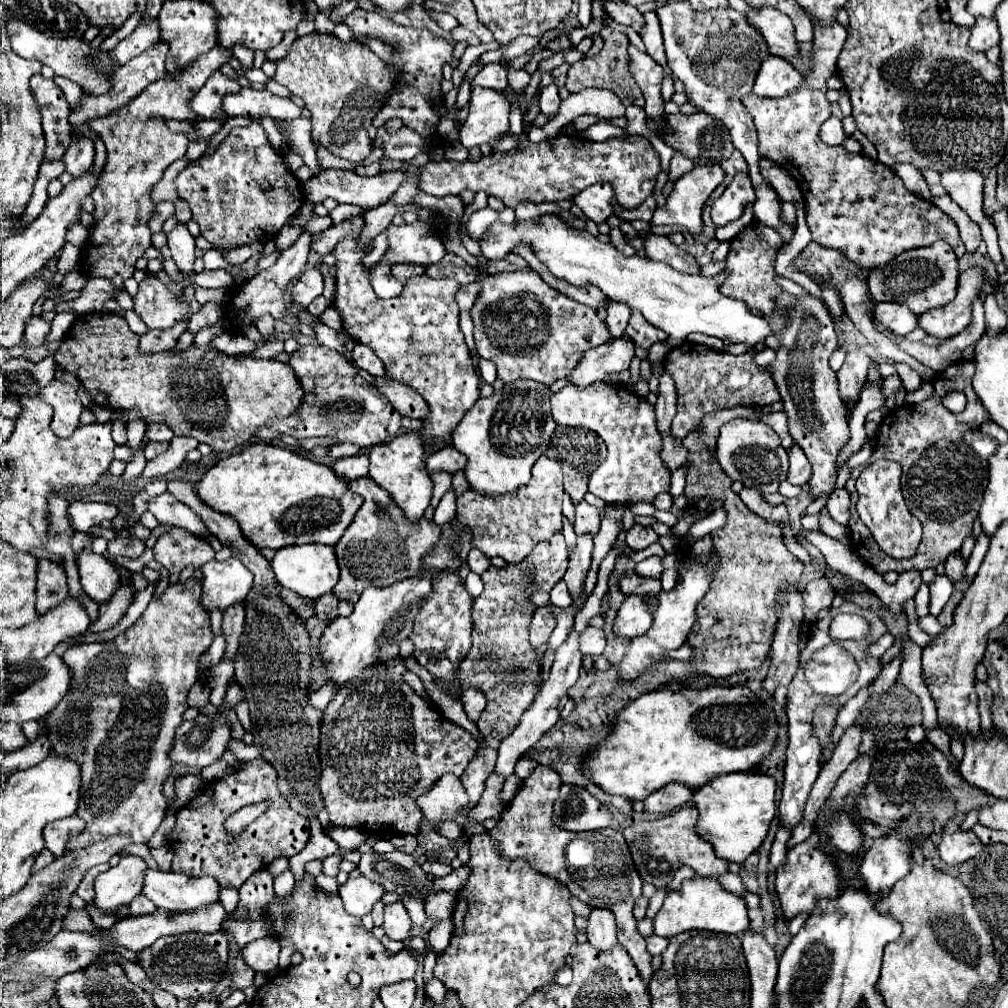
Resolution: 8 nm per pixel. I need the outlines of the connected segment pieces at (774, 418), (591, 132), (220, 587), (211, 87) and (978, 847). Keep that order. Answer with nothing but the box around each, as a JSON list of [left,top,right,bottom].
[[761,411,793,448],[585,124,627,142],[201,558,253,612],[189,70,241,120],[937,818,984,866]]

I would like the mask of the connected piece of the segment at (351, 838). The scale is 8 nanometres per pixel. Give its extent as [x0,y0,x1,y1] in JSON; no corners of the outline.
[323,824,367,850]

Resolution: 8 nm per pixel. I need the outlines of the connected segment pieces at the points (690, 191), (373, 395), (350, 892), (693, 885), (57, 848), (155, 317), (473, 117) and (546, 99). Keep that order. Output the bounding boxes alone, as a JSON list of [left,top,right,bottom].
[[651,166,723,232],[271,344,401,450],[339,876,385,918],[653,878,749,938],[43,816,85,856],[135,276,191,330],[459,86,509,150],[539,84,559,118]]

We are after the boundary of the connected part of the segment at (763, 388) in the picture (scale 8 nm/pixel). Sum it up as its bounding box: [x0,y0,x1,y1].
[665,342,779,442]

